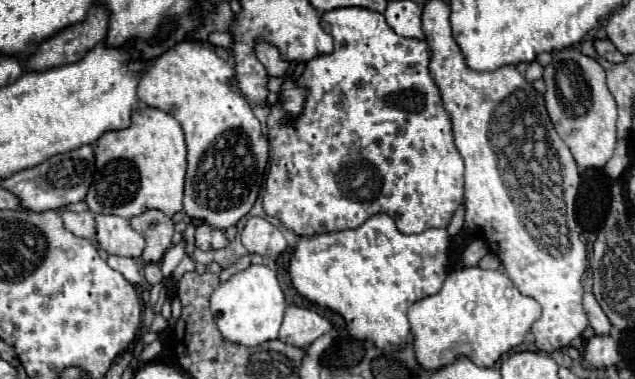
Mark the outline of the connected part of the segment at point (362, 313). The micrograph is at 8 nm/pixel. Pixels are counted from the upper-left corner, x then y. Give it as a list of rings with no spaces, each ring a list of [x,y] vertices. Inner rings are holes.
[[[376,214],[354,230],[300,236],[294,256],[290,260],[288,272],[290,272],[294,288],[304,298],[344,316],[352,338],[372,340],[379,349],[383,350],[387,343],[391,345],[406,343],[410,333],[410,324],[406,314],[408,308],[414,302],[420,302],[422,298],[440,292],[444,278],[446,278],[448,240],[450,238],[448,238],[446,228],[432,228],[422,234],[406,236],[398,232],[398,228],[394,226],[394,220],[388,214]]]

